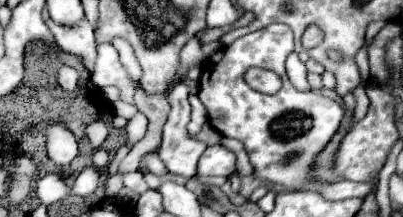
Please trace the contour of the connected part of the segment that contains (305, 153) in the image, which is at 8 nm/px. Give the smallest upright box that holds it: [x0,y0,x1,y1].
[198,24,377,200]

